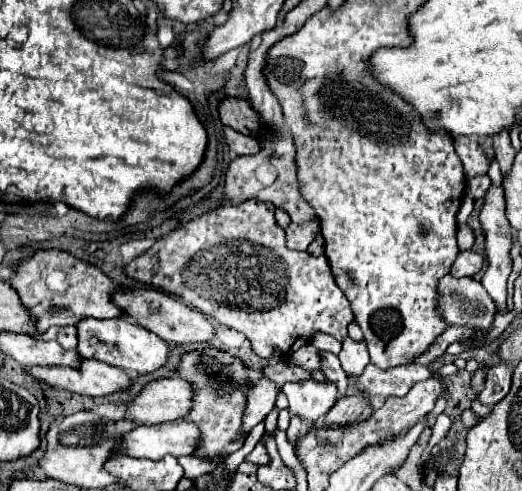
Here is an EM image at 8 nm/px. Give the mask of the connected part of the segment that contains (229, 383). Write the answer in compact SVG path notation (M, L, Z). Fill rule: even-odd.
M204 346L200 350L184 352L176 366L176 374L188 380L190 386L194 388L192 390L194 406L188 412L188 416L182 418L186 422L196 424L200 430L200 444L192 452L192 456L214 458L228 444L244 438L242 416L246 410L246 400L248 400L248 392L252 390L252 384L248 378L248 366L240 358L230 356L228 352L222 352L214 346Z

